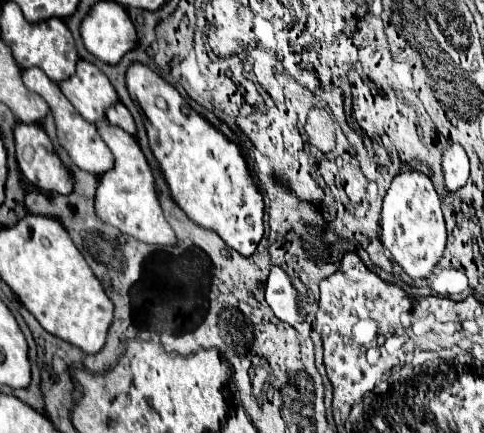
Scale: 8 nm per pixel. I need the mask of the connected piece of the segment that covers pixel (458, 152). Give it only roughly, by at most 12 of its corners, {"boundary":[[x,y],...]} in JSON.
{"boundary":[[449,145],[443,153],[445,187],[457,191],[467,183],[465,151]]}

